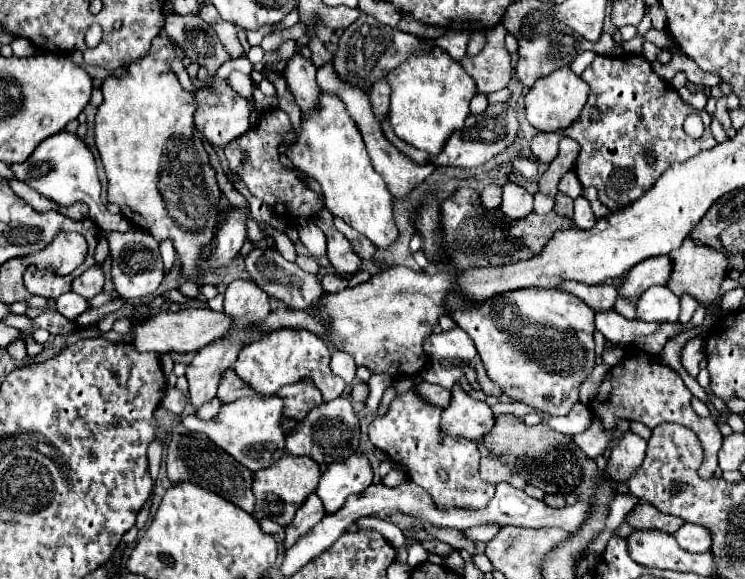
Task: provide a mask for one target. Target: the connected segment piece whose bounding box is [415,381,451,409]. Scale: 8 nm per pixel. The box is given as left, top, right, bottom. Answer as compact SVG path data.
M419 383L415 385L417 393L421 393L421 397L425 397L425 401L429 401L431 405L441 405L441 409L447 407L447 403L451 401L451 393L441 389L441 385L433 385L433 383Z

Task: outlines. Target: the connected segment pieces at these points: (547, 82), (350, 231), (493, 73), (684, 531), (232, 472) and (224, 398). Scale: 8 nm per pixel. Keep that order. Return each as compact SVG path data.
M569 67L557 69L557 73L549 77L541 77L541 81L535 81L535 85L527 91L525 95L525 111L527 111L527 121L537 129L537 131L559 131L577 121L581 115L581 109L587 101L589 95L589 85L575 75Z
M335 217L335 227L351 241L351 245L353 245L353 249L355 249L355 253L357 253L359 257L369 259L369 257L373 255L375 245L373 245L367 237L361 237L361 233L357 233L353 227L349 227L349 225L347 225L345 221L341 221L339 217Z
M499 23L497 27L487 31L487 43L481 53L477 55L465 55L461 61L461 67L465 73L469 73L477 85L477 93L493 93L503 87L507 87L513 71L511 71L511 55L505 49L505 27Z
M693 523L681 525L681 529L677 533L673 533L673 537L679 541L681 549L685 549L689 553L705 553L705 551L709 551L709 545L711 545L709 531L703 529L701 525L693 525Z
M177 423L167 441L165 463L167 463L167 477L173 483L191 481L191 483L195 483L203 489L209 489L209 491L225 497L227 501L239 505L243 511L253 513L253 505L255 505L255 497L251 491L253 473L249 469L245 469L243 465L239 465L229 453L225 453L223 449L213 445L205 435L187 431L181 423Z
M227 369L217 389L217 397L221 399L221 403L231 403L235 399L251 397L251 395L257 395L257 391L251 385L245 385L245 381L241 381L241 377L233 373L233 369Z

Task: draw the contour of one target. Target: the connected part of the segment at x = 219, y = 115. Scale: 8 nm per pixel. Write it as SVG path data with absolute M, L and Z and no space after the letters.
M215 77L213 83L205 89L197 89L195 93L197 99L197 113L193 115L197 131L209 141L213 147L225 147L233 139L241 137L247 127L249 127L249 101L243 99L239 93L235 93L225 79Z

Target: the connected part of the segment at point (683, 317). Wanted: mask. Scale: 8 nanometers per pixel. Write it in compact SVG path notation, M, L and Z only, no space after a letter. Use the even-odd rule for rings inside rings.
M681 297L681 313L679 313L679 323L689 323L693 313L697 309L697 299L695 297Z

